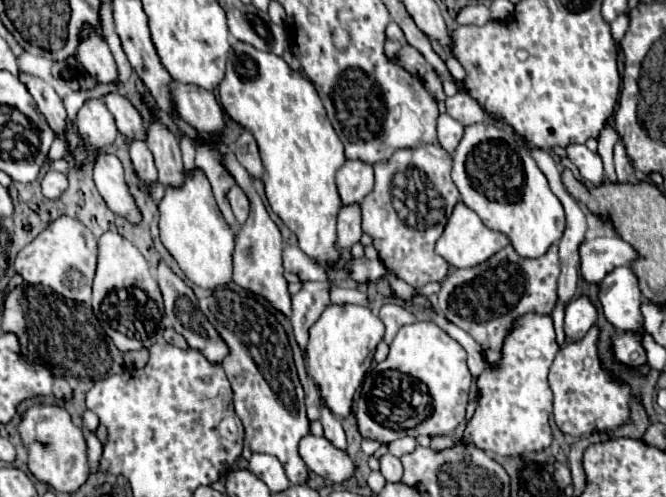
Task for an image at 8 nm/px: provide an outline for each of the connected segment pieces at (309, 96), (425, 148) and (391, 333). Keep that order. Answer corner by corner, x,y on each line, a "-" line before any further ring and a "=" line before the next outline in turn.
233,41
227,61
227,73
225,79
219,83
219,99
229,117
239,125
247,127
257,139
267,175
267,179
263,179
265,195
273,213
279,215
279,219
291,229
291,233
299,241
299,249
305,255
309,255
315,263
323,265
325,269
333,269
339,263
335,221
341,209
341,197
337,193
335,173
345,163
345,153
343,153
343,143
339,141
337,133
333,131
333,125
325,115
325,107
313,83
305,79
299,71
291,71
281,57
257,51
247,43
=
421,145
415,149
399,149
393,153
389,163
375,163
375,189
361,201
363,211
363,233
371,235
375,249
383,265
393,271
399,279
419,289
431,281
443,281
449,273
445,259
435,255
435,241
441,237
453,207
459,201
459,191
451,181
451,155
441,145
=
395,303
383,305
383,307
381,307
381,313
379,313
379,319
381,319
383,325
385,325
385,339
383,339
383,341
385,341
387,345
393,341
397,329
399,329
401,325
407,325
407,323
415,323
415,321
417,321
417,317
415,317
409,309
405,309
405,307
401,307
401,305
395,305

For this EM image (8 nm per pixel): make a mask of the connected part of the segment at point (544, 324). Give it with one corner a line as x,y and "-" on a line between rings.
525,313
517,317
509,333
505,335
499,361
493,365
485,363
483,373
477,377
477,407
471,421
467,423
463,439
495,455
521,455
529,451
547,449
551,445
549,415
551,415
551,399
553,399
553,393
547,383
547,373
557,351
559,351
559,343
555,339
551,315

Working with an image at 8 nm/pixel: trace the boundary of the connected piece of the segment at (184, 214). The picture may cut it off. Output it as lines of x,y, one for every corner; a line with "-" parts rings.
195,167
193,173
185,171
181,185
165,187
165,195
159,201
159,229
161,243
197,287
215,289
231,281
235,233
227,227
221,211
217,209
211,183
199,167

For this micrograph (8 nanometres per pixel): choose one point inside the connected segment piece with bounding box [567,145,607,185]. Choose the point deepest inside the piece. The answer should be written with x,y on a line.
589,164

